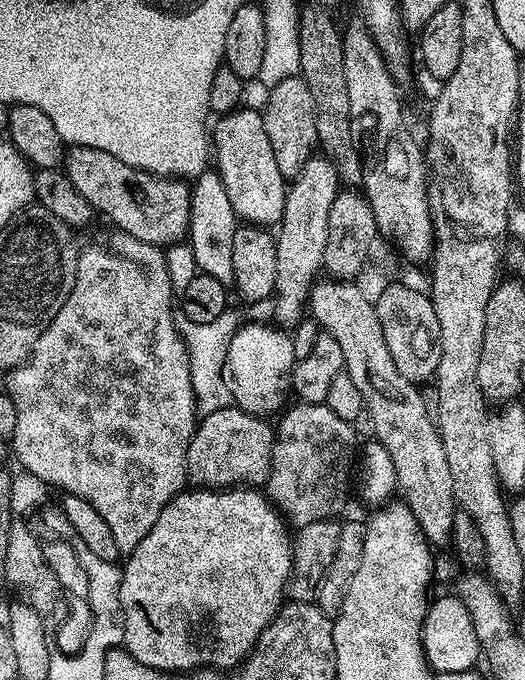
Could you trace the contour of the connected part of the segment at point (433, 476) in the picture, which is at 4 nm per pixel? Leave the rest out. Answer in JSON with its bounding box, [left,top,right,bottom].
[310,278,458,545]

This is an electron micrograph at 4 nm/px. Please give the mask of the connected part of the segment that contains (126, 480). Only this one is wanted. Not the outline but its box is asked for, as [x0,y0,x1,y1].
[6,242,198,554]

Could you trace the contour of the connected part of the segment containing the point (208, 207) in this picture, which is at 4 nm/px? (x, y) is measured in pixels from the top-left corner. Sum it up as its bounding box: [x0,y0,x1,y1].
[188,169,238,287]

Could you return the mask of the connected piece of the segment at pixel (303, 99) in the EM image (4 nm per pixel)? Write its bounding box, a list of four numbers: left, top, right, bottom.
[262,74,318,178]

